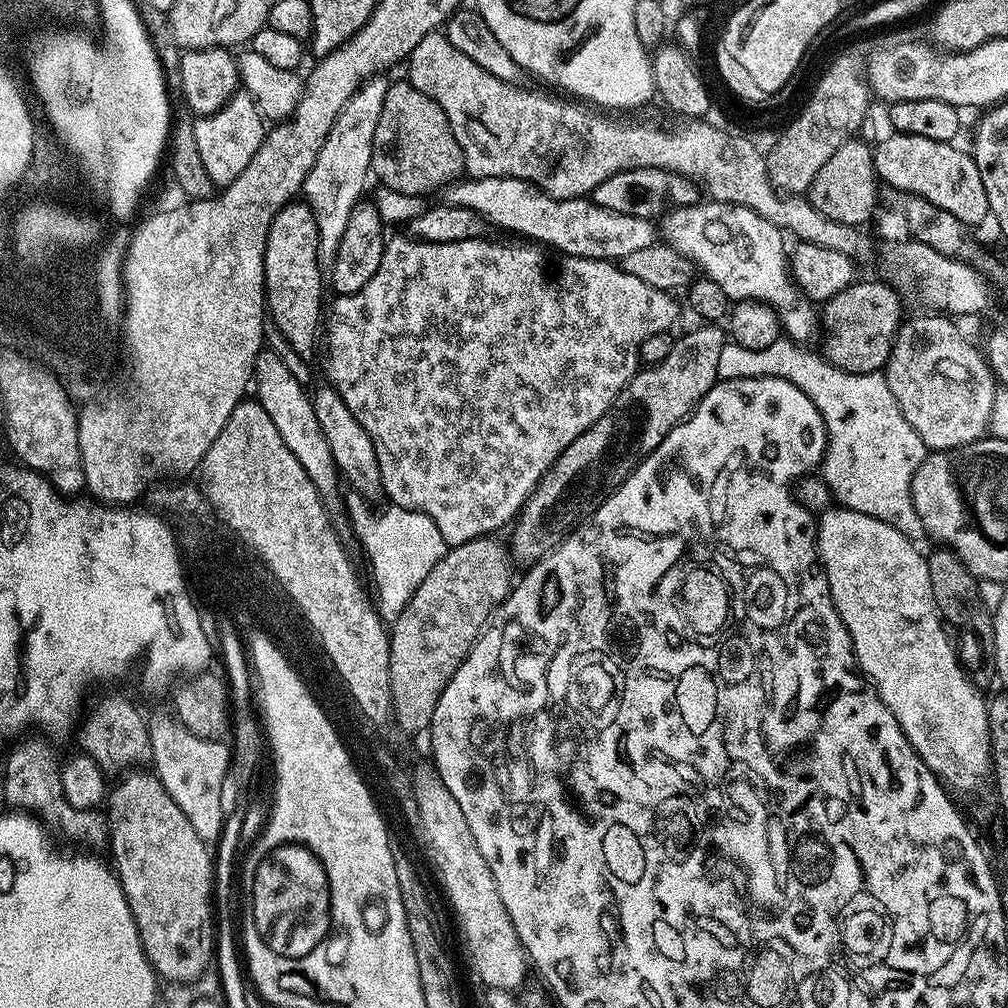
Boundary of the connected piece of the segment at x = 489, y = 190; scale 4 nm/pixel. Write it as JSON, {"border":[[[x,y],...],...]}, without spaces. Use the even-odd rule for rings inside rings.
{"border":[[[481,176],[461,178],[447,185],[443,189],[442,195],[444,195],[442,196],[443,203],[466,206],[466,210],[474,210],[484,217],[491,227],[493,224],[494,227],[505,228],[508,232],[517,232],[520,235],[517,237],[541,246],[547,246],[549,249],[565,256],[622,262],[626,258],[626,254],[634,254],[635,251],[655,244],[658,240],[658,228],[652,220],[634,218],[630,214],[618,214],[614,210],[606,210],[590,198],[559,200],[543,192],[538,185],[522,178],[506,178],[505,176],[499,176],[498,178],[482,178]]]}

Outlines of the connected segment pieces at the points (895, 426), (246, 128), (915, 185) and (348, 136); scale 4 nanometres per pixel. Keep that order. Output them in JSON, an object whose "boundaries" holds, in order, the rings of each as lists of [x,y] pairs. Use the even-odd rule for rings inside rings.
{"boundaries":[[[[787,338],[776,340],[766,346],[766,350],[746,350],[746,346],[725,342],[718,358],[718,377],[720,380],[737,380],[757,374],[771,374],[798,386],[798,390],[802,390],[802,394],[806,394],[806,398],[818,406],[818,414],[822,414],[822,422],[826,426],[828,445],[822,461],[822,477],[833,497],[845,508],[870,514],[870,518],[878,518],[902,530],[902,534],[906,534],[912,544],[923,545],[926,533],[922,518],[918,516],[912,501],[912,479],[930,450],[922,438],[918,438],[918,430],[906,422],[898,402],[894,402],[894,394],[890,394],[890,386],[883,371],[854,374],[836,368],[819,351],[809,350],[809,347]]],[[[245,90],[233,92],[232,98],[214,114],[199,117],[194,126],[194,139],[198,141],[206,174],[210,174],[213,185],[227,186],[234,182],[234,178],[238,178],[238,174],[242,174],[246,166],[250,166],[254,154],[258,154],[265,135],[266,121],[260,107],[252,99],[251,93]]],[[[893,131],[874,148],[874,166],[876,175],[885,185],[897,188],[897,193],[917,196],[958,218],[969,226],[980,224],[984,219],[988,220],[990,213],[987,204],[986,186],[982,186],[982,174],[978,174],[978,166],[972,160],[967,151],[964,152],[952,142],[934,142],[934,138],[918,138],[918,134],[906,134]]],[[[379,75],[367,80],[346,102],[346,106],[342,106],[338,118],[334,118],[334,126],[330,126],[330,134],[326,134],[326,142],[322,142],[322,150],[318,150],[318,158],[310,174],[306,174],[302,196],[318,226],[318,258],[324,270],[331,269],[336,261],[346,222],[350,222],[350,214],[361,203],[364,179],[369,179],[372,170],[374,130],[378,130],[378,118],[382,114],[389,86],[389,81],[384,79],[383,75]]]]}

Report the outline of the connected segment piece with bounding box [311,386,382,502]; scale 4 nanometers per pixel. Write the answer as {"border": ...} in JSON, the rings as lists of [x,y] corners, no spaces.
{"border":[[[325,386],[325,388],[318,389],[317,392],[313,391],[311,397],[314,414],[318,414],[318,424],[322,426],[322,432],[326,434],[326,440],[330,442],[330,452],[334,454],[337,468],[340,469],[347,483],[349,480],[352,483],[351,487],[365,500],[375,501],[375,496],[381,495],[382,485],[378,454],[374,450],[374,442],[370,438],[370,434],[366,434],[362,422],[358,422],[358,418],[354,418],[354,414],[350,414],[350,406],[346,406],[346,402],[342,402],[342,398],[337,394],[335,388]]]}

